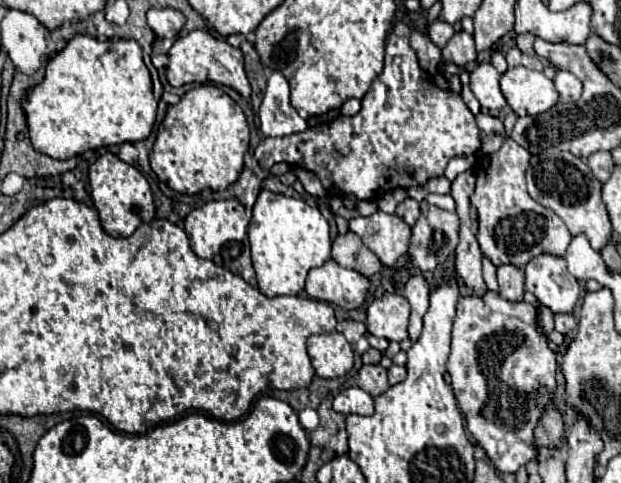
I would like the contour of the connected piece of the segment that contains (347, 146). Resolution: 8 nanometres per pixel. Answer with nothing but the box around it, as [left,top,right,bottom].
[254,22,480,200]

